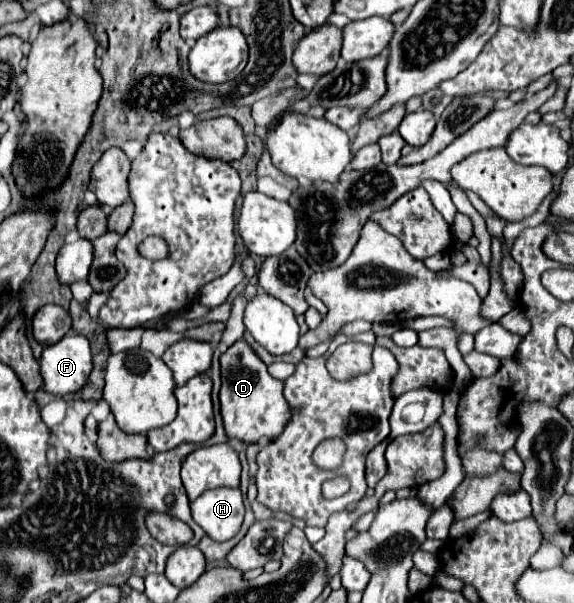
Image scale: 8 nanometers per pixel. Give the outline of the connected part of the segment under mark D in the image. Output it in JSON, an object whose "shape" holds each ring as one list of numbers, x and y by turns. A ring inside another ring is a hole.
{"shape":[[239,339,221,355,221,415,225,433,231,439,255,443,261,439,275,439,289,421,289,405,283,397,283,381,273,379,267,373,267,365,253,351,253,347]]}

